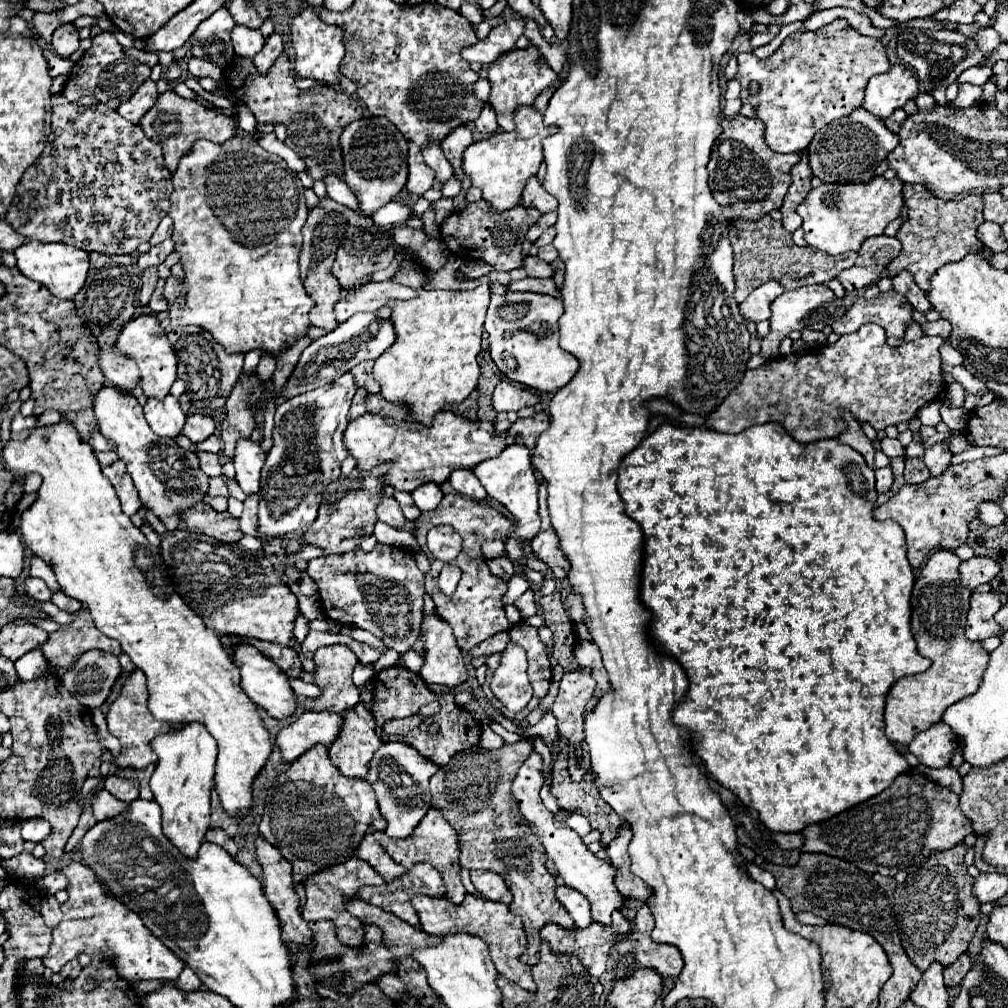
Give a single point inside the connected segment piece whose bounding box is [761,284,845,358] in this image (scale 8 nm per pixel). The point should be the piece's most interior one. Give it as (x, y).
(814, 307)

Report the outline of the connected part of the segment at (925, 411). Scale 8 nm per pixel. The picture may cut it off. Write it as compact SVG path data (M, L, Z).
M933 400L931 404L925 404L925 406L917 412L917 416L919 416L919 420L921 420L923 424L927 424L927 426L937 426L937 424L941 422L939 408L941 408L941 402L939 402L939 400Z

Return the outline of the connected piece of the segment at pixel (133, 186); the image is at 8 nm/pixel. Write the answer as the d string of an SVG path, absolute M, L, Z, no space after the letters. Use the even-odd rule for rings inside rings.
M53 94L53 128L39 160L27 168L17 186L15 200L5 222L15 232L41 242L65 242L87 252L133 254L141 242L147 242L161 218L169 212L169 196L173 192L171 172L163 164L159 144L151 142L143 130L123 120L107 104L91 98L67 102L61 94Z

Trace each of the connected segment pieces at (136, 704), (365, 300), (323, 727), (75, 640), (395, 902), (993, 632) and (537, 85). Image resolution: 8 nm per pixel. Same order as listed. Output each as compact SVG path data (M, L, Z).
M135 670L123 690L121 690L121 696L111 704L109 712L107 712L107 726L109 726L109 732L121 740L123 744L123 752L121 756L115 760L115 764L119 768L135 768L135 770L141 770L153 762L157 762L157 756L151 748L151 740L159 734L163 734L163 724L159 720L155 720L147 708L147 686L145 686L145 676L141 670Z
M393 280L385 282L367 282L363 288L345 294L335 304L335 316L339 322L345 322L349 316L357 312L377 312L389 300L411 300L415 298L415 290Z
M305 712L295 724L279 730L277 744L285 760L297 760L303 752L315 744L331 746L339 728L343 726L343 714L335 712Z
M87 610L77 612L73 624L61 626L61 630L49 634L49 640L41 646L45 658L51 664L59 664L65 670L71 670L71 664L75 664L75 660L83 652L93 648L115 654L115 656L123 652L117 640L107 638L103 632L95 628Z
M415 864L405 876L395 878L387 886L365 886L359 890L361 900L385 908L415 928L419 928L419 916L415 914L411 896L417 894L443 898L447 894L447 888L443 888L443 878L439 878L439 872L431 864Z
M995 592L989 594L973 594L971 608L967 614L965 634L969 640L985 640L989 636L999 636L999 624L995 622L995 612L1001 608L999 596Z
M535 46L527 50L513 50L507 52L505 56L499 56L493 64L489 64L489 82L491 82L491 94L489 94L489 104L497 114L497 122L505 132L511 132L515 128L513 114L519 106L527 104L531 106L533 100L551 84L557 80L557 74L547 66L539 62L539 50Z

